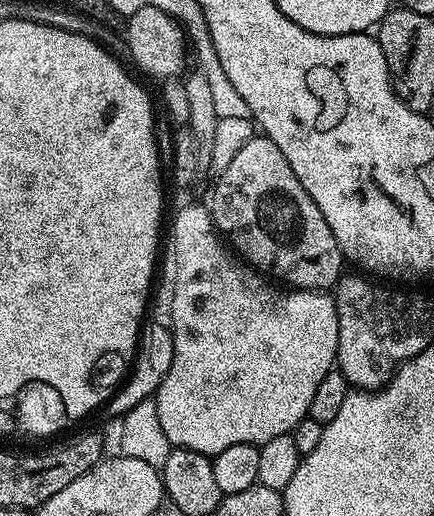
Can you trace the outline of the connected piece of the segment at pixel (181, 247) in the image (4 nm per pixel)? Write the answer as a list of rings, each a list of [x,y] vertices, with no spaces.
[[[186,205],[174,217],[170,225],[170,257],[168,263],[174,272],[172,283],[172,327],[174,328],[174,354],[172,367],[168,367],[168,375],[164,375],[164,383],[160,383],[153,399],[160,415],[160,424],[171,446],[196,451],[205,457],[213,458],[228,447],[236,447],[236,443],[248,443],[261,447],[268,439],[276,439],[285,433],[293,434],[297,425],[305,417],[310,416],[312,398],[316,396],[316,387],[320,387],[324,375],[335,368],[338,359],[338,316],[336,303],[329,292],[317,289],[295,289],[269,285],[263,274],[257,269],[243,263],[227,246],[214,226],[209,208],[202,205]]]

